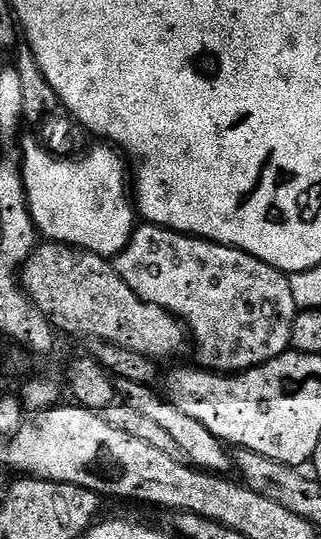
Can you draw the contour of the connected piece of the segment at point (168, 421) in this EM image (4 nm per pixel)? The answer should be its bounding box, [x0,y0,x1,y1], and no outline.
[115,379,234,474]

